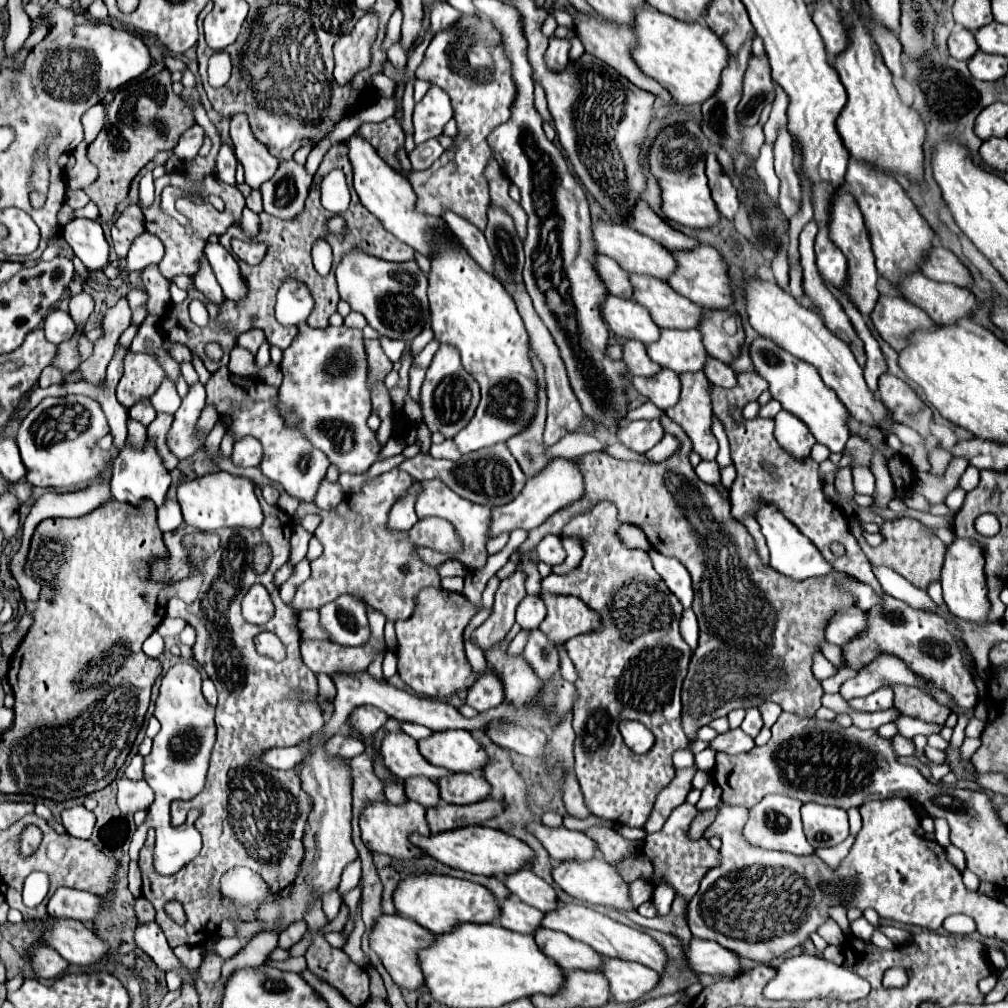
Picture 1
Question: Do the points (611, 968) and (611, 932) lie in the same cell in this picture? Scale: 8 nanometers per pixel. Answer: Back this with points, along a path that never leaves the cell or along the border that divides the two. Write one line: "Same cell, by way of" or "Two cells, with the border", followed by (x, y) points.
Two cells, with the border (603, 957), (642, 963), (642, 965), (651, 967), (659, 974)

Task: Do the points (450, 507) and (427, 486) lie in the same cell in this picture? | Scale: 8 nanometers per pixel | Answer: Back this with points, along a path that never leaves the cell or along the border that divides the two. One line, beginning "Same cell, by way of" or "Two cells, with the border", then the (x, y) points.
Same cell, by way of (441, 510)

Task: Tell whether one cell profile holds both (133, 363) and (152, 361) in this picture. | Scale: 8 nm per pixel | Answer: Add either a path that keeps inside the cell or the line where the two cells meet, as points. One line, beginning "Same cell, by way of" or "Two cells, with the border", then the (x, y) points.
Same cell, by way of (143, 361)

